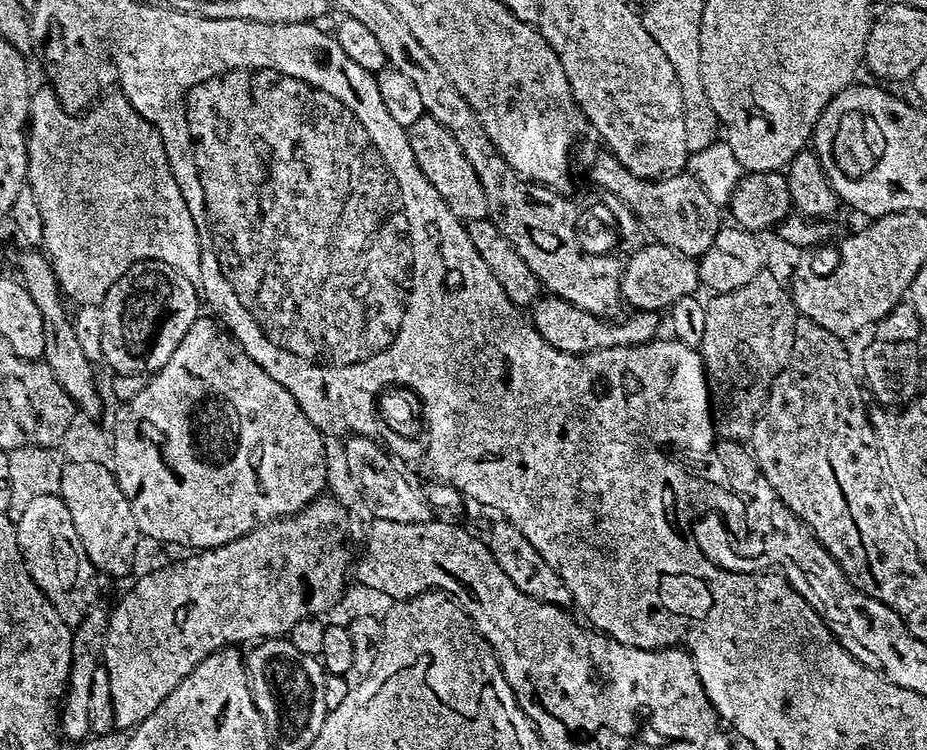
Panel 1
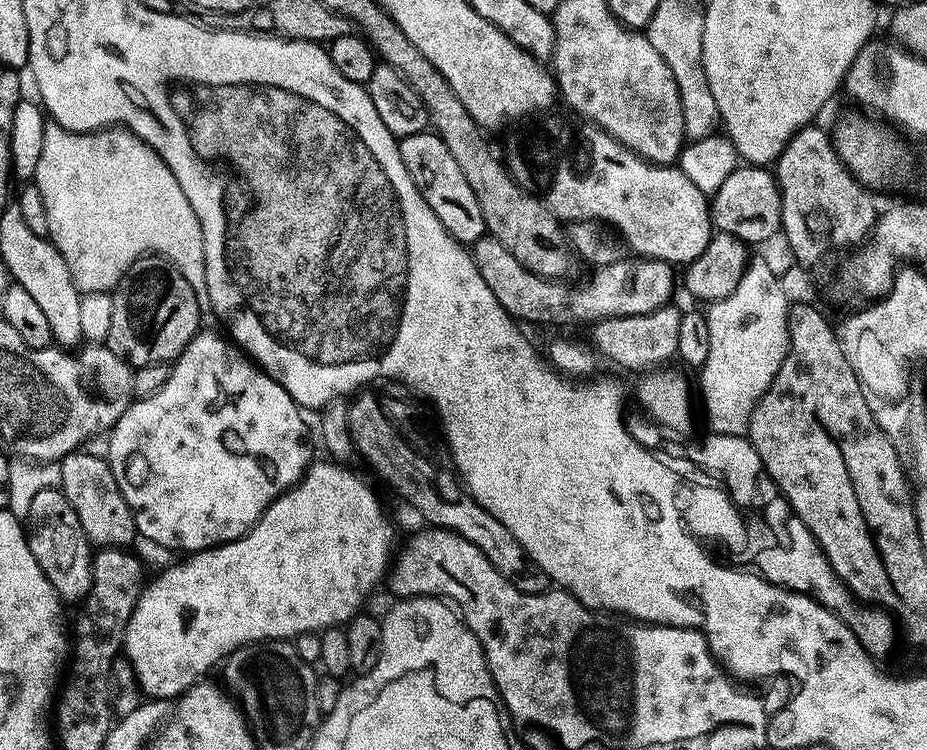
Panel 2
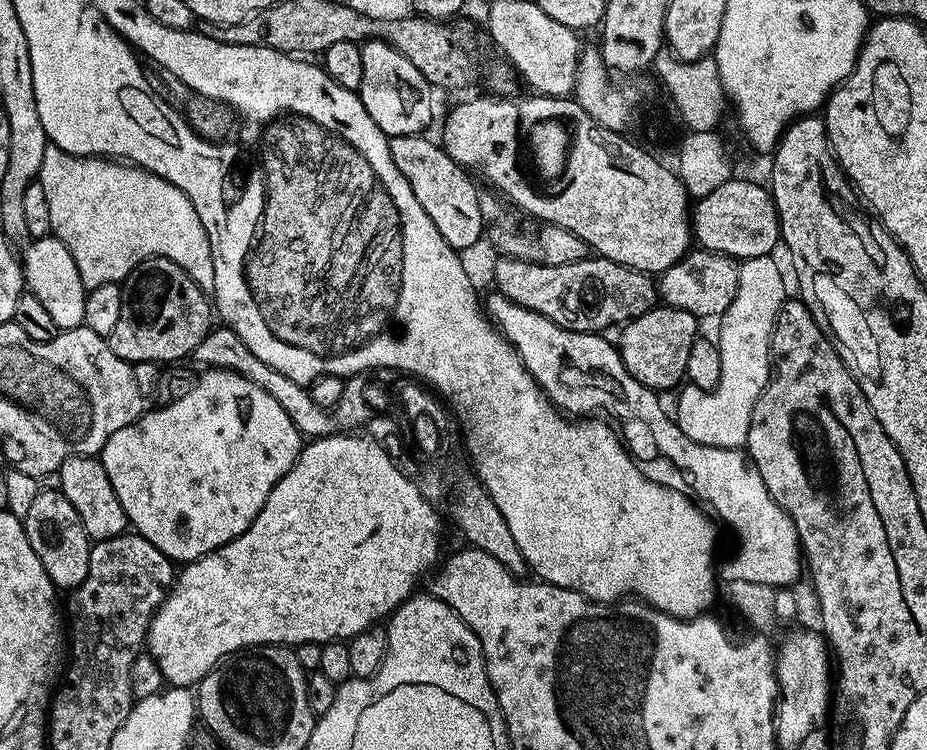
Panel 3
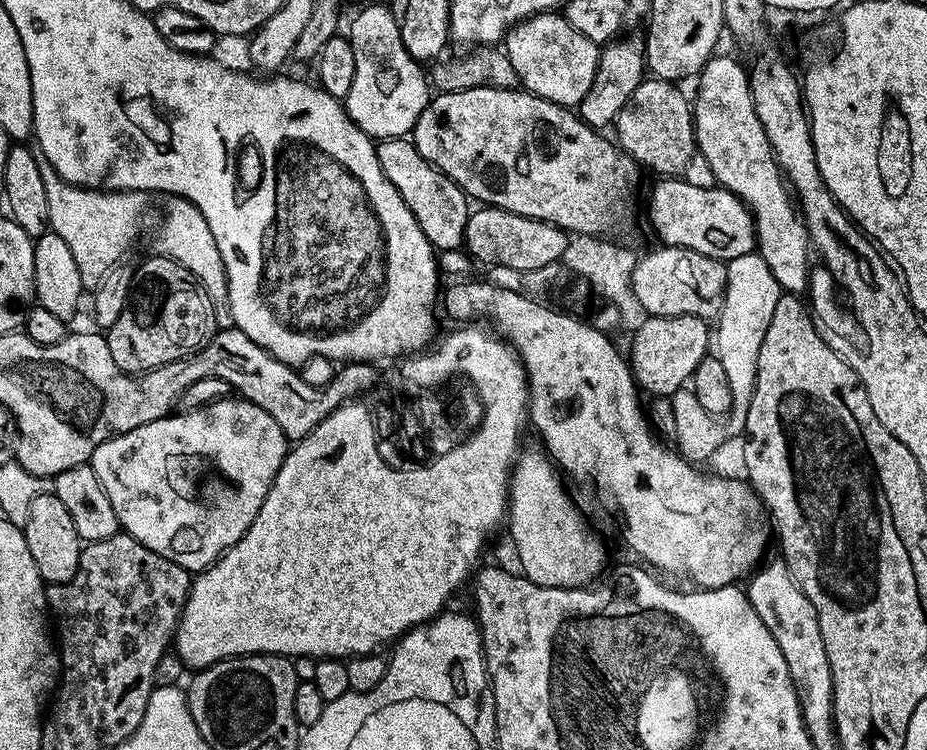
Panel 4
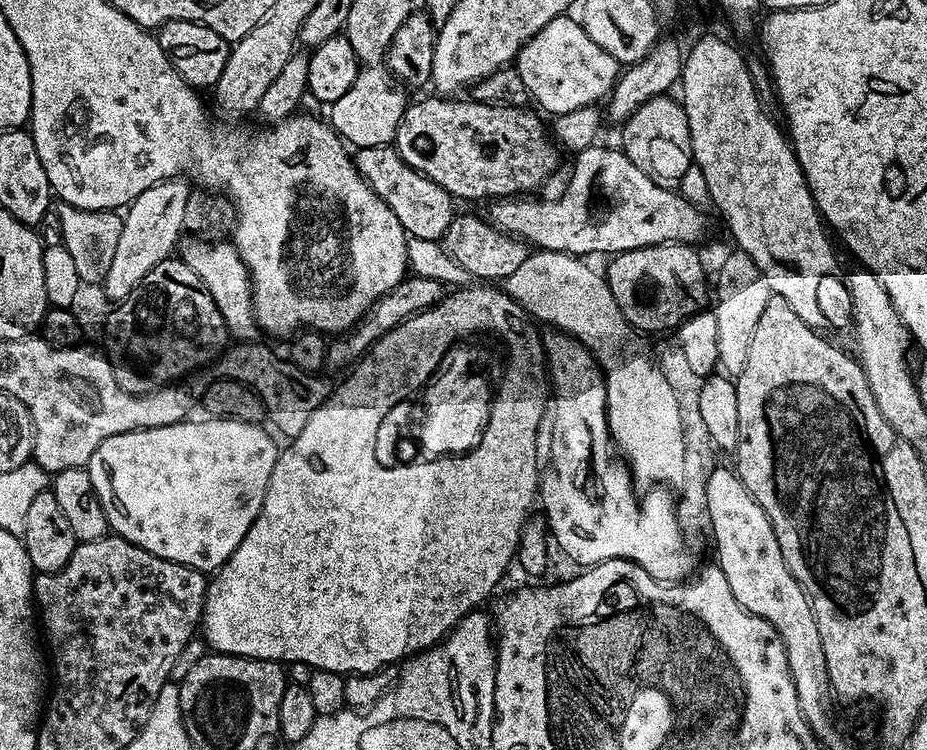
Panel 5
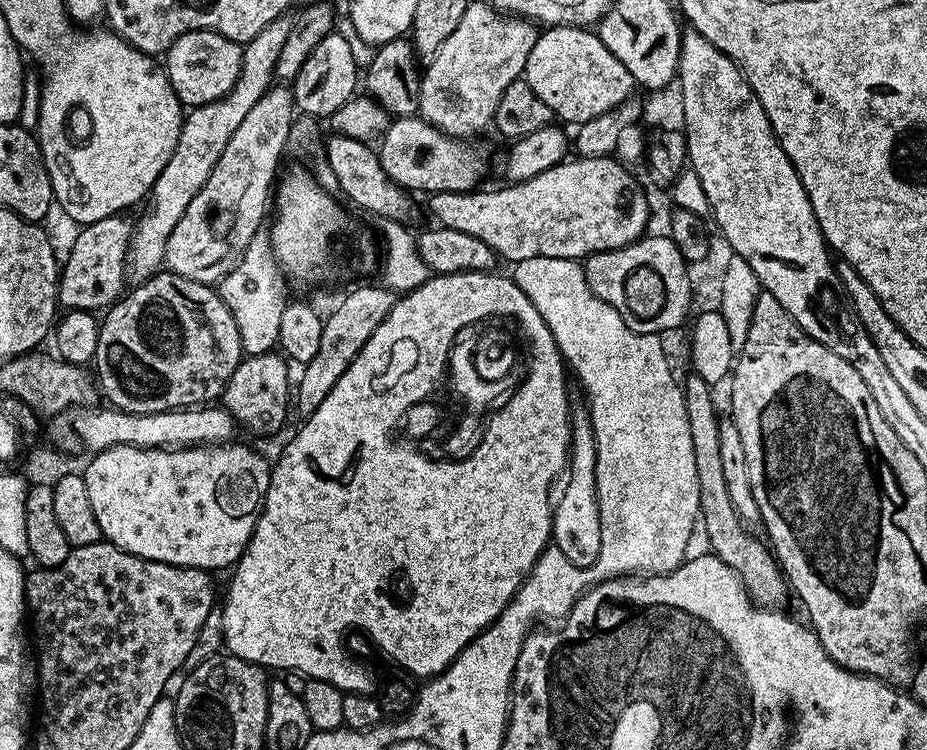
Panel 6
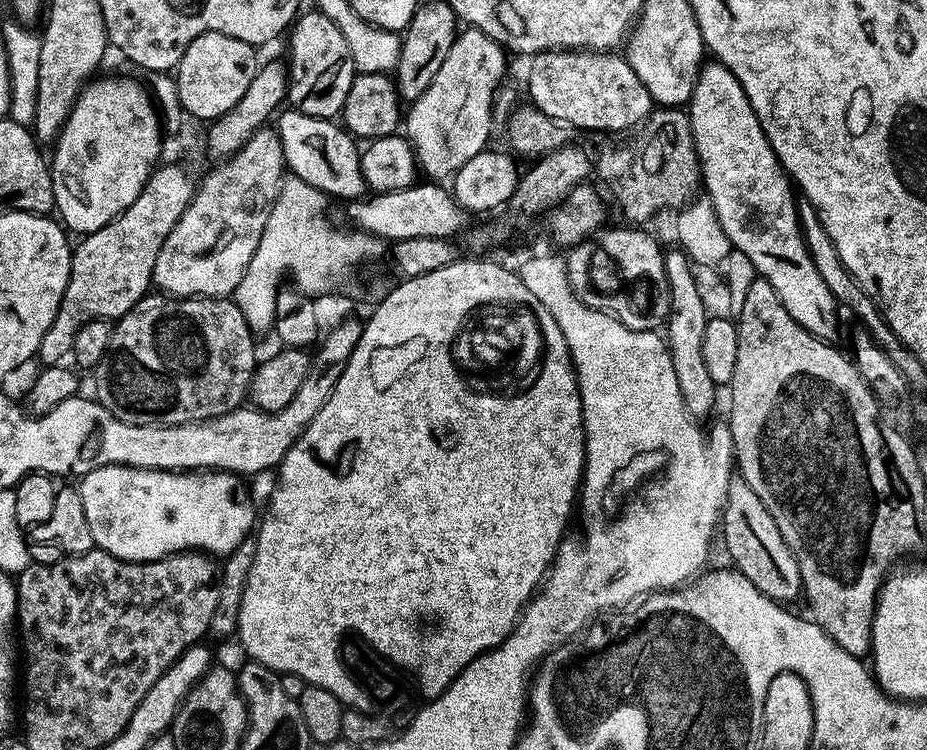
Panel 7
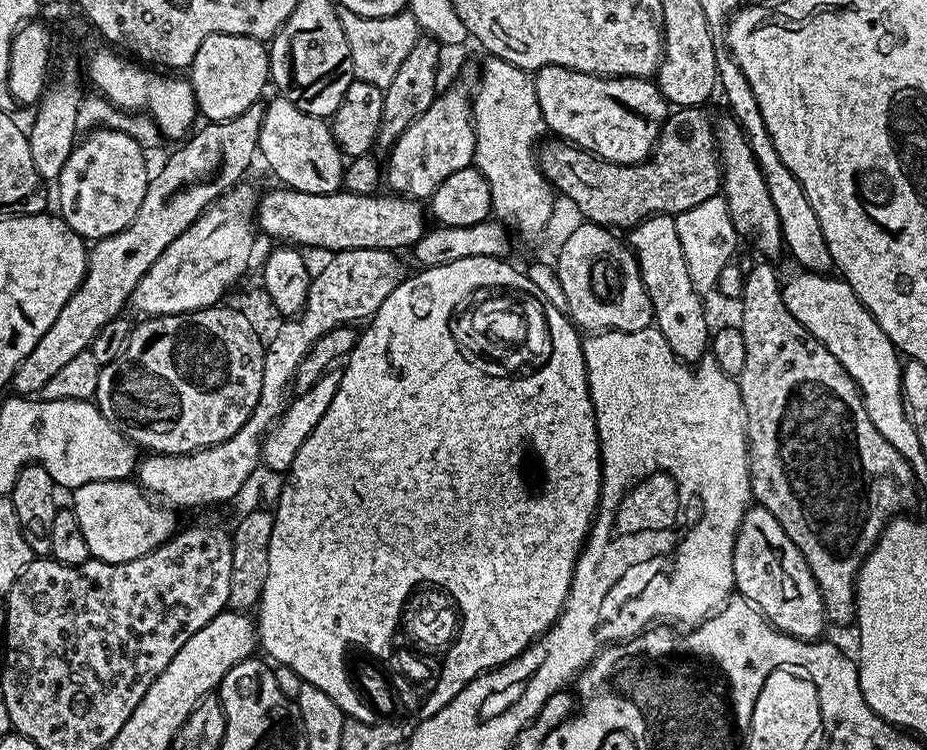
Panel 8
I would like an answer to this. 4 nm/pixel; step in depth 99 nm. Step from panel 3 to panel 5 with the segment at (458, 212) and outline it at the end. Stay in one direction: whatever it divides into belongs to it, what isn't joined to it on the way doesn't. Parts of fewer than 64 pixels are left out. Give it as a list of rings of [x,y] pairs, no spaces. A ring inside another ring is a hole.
[[[379,144],[369,148],[356,148],[354,159],[361,178],[372,187],[374,194],[378,194],[378,198],[382,198],[382,202],[386,202],[386,206],[390,206],[390,210],[394,210],[394,218],[398,218],[398,222],[402,222],[405,232],[411,239],[443,241],[446,226],[450,226],[454,215],[454,209],[452,209],[454,197],[448,191],[442,186],[438,186],[438,182],[418,174],[418,170],[406,166],[406,162],[402,162],[402,158],[396,153],[395,147]]]

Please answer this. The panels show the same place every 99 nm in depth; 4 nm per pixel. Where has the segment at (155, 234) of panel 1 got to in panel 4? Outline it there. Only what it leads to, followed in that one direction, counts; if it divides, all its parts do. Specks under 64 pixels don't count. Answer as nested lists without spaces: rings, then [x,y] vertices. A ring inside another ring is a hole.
[[[40,160],[42,182],[46,182],[46,202],[50,206],[48,227],[70,246],[70,254],[78,266],[85,289],[94,290],[110,269],[132,248],[136,235],[140,232],[140,219],[144,216],[145,193],[109,192],[79,188],[68,184],[50,166],[50,162]],[[172,198],[164,208],[164,221],[160,224],[160,233],[156,236],[155,251],[178,261],[183,268],[190,270],[194,278],[206,290],[216,315],[217,329],[233,327],[230,306],[228,305],[228,279],[222,266],[222,254],[218,254],[218,242],[206,226],[206,218],[188,200]]]

